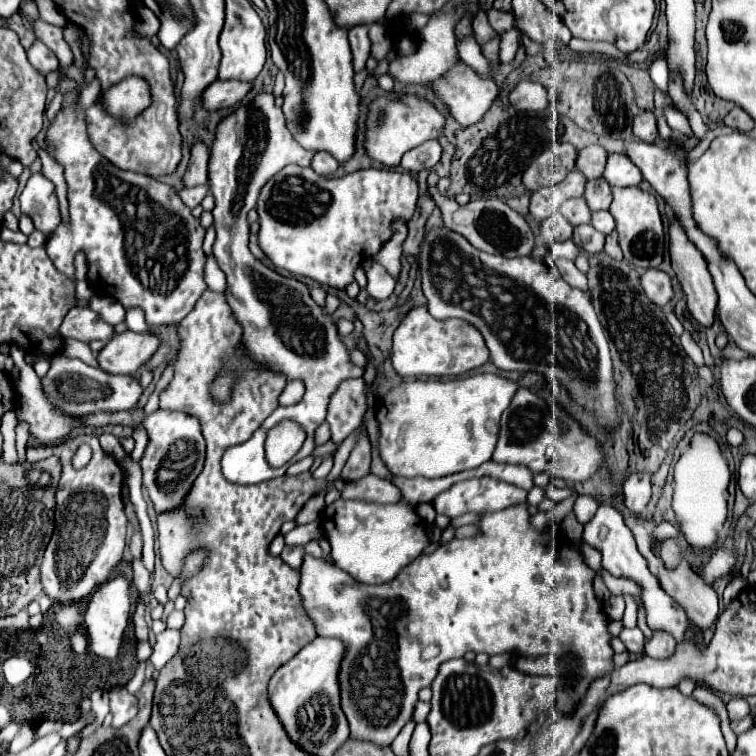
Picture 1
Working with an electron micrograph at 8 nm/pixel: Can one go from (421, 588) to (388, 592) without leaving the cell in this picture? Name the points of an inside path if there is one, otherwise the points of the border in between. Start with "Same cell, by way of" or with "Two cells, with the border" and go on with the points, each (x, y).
Same cell, by way of (410, 578)

